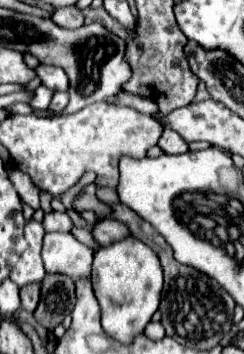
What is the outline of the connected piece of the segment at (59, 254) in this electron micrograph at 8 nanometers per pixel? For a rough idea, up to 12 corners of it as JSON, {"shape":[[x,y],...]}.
{"shape":[[73,235],[43,238],[46,272],[90,276],[92,250]]}

